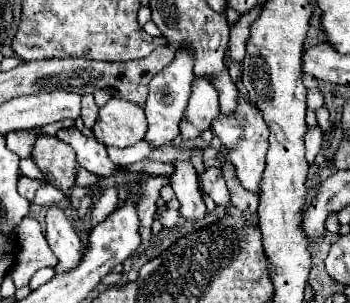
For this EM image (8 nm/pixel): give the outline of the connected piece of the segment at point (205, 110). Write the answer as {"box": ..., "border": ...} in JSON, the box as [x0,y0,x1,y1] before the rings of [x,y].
{"box":[179,78,219,138],"border":[[[195,78],[191,82],[191,96],[185,116],[179,124],[183,138],[199,136],[219,116],[219,92],[209,78]]]}

